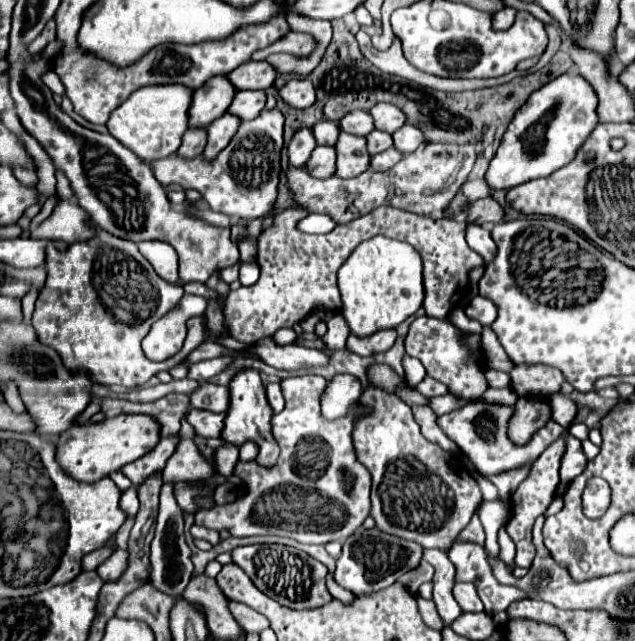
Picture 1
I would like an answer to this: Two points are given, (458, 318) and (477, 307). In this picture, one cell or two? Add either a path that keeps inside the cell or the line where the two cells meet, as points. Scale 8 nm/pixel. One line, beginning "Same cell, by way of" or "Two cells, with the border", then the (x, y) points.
Two cells, with the border (463, 306), (466, 316), (468, 316), (468, 318), (471, 318), (472, 320), (478, 321), (483, 327)

